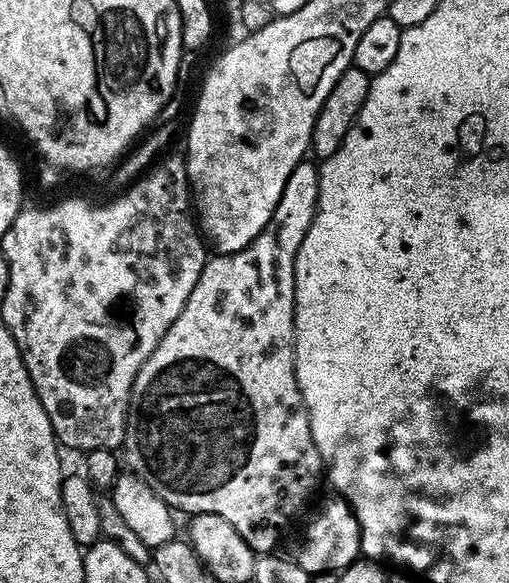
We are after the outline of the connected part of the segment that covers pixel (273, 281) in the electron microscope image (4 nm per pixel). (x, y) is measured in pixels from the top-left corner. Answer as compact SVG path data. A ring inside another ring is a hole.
M304 161L304 162L301 162L301 163L299 163L299 164L297 164L297 166L295 166L295 168L294 168L294 169L293 169L293 173L289 173L289 181L285 181L285 189L284 189L284 190L283 190L283 192L282 192L282 193L281 193L281 201L277 201L277 205L276 205L276 206L275 206L275 208L274 208L274 209L273 209L273 213L272 213L272 214L271 214L271 220L270 220L270 221L269 221L269 222L268 222L268 223L267 223L267 224L266 224L266 225L265 225L265 229L264 229L264 230L263 230L263 231L262 231L262 232L261 232L261 234L260 234L260 235L259 235L259 236L258 236L258 237L256 237L256 239L255 239L255 240L254 240L254 241L253 241L253 242L251 242L251 243L250 243L250 245L248 245L248 246L247 246L247 247L243 247L243 248L242 248L242 249L240 249L240 251L232 251L232 252L230 252L230 253L215 253L215 254L212 254L212 255L211 255L211 256L210 256L210 258L208 258L208 261L207 261L207 264L205 264L205 265L204 265L204 267L203 267L203 272L202 272L202 273L201 273L201 277L200 277L200 278L199 278L199 280L198 280L198 281L197 281L197 285L193 285L193 293L189 293L189 297L188 297L188 298L187 298L187 300L186 300L186 301L185 301L185 305L184 305L184 306L183 306L183 308L182 308L182 309L181 309L181 313L180 313L180 314L179 314L179 316L178 316L178 317L177 317L177 321L173 321L173 325L172 325L172 326L171 326L171 327L170 327L170 329L169 329L169 330L168 330L168 331L167 331L167 332L165 332L165 333L164 333L164 335L163 335L163 336L162 336L162 337L161 337L161 341L160 341L160 342L159 342L159 344L158 344L158 345L156 345L156 346L155 346L155 348L154 348L154 349L153 349L153 353L152 353L152 354L151 354L151 356L150 356L150 357L148 357L148 359L146 359L146 360L145 360L145 361L144 361L144 362L143 362L143 364L142 364L142 365L141 365L141 369L140 369L140 370L139 370L139 372L138 372L138 373L137 373L137 377L136 377L136 378L135 378L135 380L134 380L134 381L133 381L133 385L132 385L132 386L131 386L131 397L130 397L130 400L129 400L129 402L128 402L128 405L127 405L127 438L126 438L126 439L124 439L124 441L123 441L123 446L122 446L122 450L123 450L123 451L124 451L124 452L126 452L126 451L127 451L127 459L126 459L126 455L125 455L125 463L126 463L126 466L127 466L127 463L128 463L128 465L129 465L129 466L131 466L131 467L128 467L128 468L130 468L130 470L131 470L131 471L132 471L132 472L134 472L134 474L136 474L136 475L139 475L139 476L141 476L141 477L142 477L142 478L143 478L143 479L144 479L144 481L146 481L146 482L147 482L147 484L149 484L149 485L150 485L150 486L151 486L151 488L153 488L153 489L154 489L154 491L155 491L155 492L157 492L157 494L158 494L158 495L159 495L159 496L161 496L161 498L162 498L162 499L163 499L163 500L164 500L164 501L165 501L165 502L167 502L167 506L168 506L168 507L170 507L170 508L172 508L172 509L174 509L174 510L175 510L175 511L176 511L176 512L179 512L179 511L187 511L187 512L186 512L186 513L190 513L190 514L191 514L191 515L220 515L220 516L221 516L221 517L225 517L225 521L229 521L229 525L233 525L233 529L237 529L237 533L241 533L241 537L242 537L242 538L243 538L243 540L245 540L245 542L247 542L247 543L248 543L248 545L249 545L249 546L250 546L250 547L251 547L251 548L252 548L252 549L253 549L253 550L255 550L255 552L257 552L257 553L271 553L271 552L274 552L274 551L275 551L275 550L276 550L276 548L278 548L278 547L275 547L275 546L277 546L277 545L278 545L278 543L279 543L279 538L281 538L281 537L282 537L282 535L283 535L283 530L285 530L285 529L286 529L286 527L287 527L287 526L289 526L289 525L290 525L290 523L291 523L291 518L293 518L293 517L294 517L294 515L295 515L295 514L297 514L297 513L298 513L298 511L299 511L299 510L301 510L301 509L302 509L302 507L303 507L303 506L305 506L305 505L306 505L306 503L307 503L307 498L309 498L309 497L310 497L310 495L311 495L311 494L313 494L313 493L314 493L314 491L315 491L315 486L317 486L317 485L318 485L318 483L319 483L319 479L320 479L320 483L321 483L321 476L322 476L322 475L323 475L323 474L324 474L324 471L325 471L325 468L324 468L324 465L323 465L323 459L322 459L322 457L320 457L320 456L319 456L319 450L318 450L318 449L317 449L317 445L316 445L316 444L315 444L315 442L314 442L314 441L313 441L313 437L312 437L312 436L311 436L311 418L310 418L310 417L308 417L308 415L307 415L307 406L306 406L306 405L304 405L304 403L303 403L303 394L302 394L302 393L301 393L301 389L300 389L300 388L299 388L299 382L298 382L298 381L297 381L297 377L296 377L296 376L295 376L295 258L296 258L296 257L297 257L297 253L298 253L298 252L299 252L299 250L300 250L300 249L301 249L301 241L305 241L305 233L309 233L309 225L310 225L310 224L311 224L311 222L312 222L312 221L313 221L313 217L314 217L314 216L315 216L315 210L316 210L316 209L317 209L317 205L318 205L318 204L319 204L319 169L318 169L318 166L316 166L316 164L315 164L315 163L314 163L314 162L313 162L313 163L312 163L312 164L311 164L311 163L310 163L310 161Z

